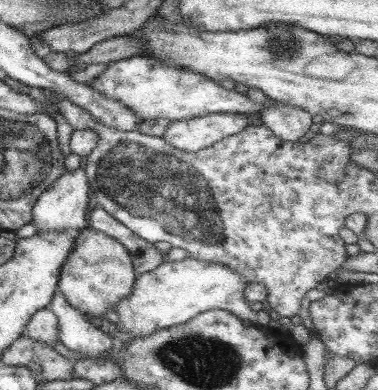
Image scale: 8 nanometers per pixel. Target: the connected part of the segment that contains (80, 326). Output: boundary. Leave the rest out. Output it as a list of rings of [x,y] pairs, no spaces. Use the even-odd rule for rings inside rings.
[[[54,290],[48,307],[56,317],[58,342],[66,349],[83,353],[88,358],[101,357],[112,350],[115,339],[86,321],[76,308],[70,307],[60,290]]]

